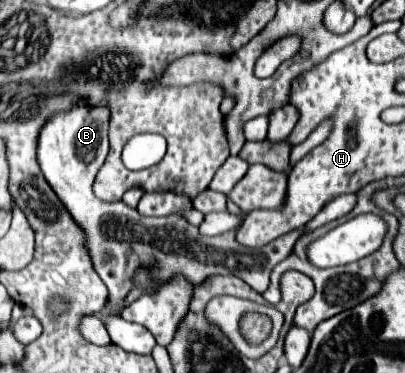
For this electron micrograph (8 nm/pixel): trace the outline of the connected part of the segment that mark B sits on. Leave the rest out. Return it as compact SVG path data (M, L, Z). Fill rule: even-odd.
M82 104L82 106L72 106L66 112L54 112L44 122L44 126L38 134L36 160L40 164L40 170L46 178L46 182L52 186L52 190L64 202L64 206L68 208L72 218L82 226L82 230L86 234L86 242L88 242L88 252L92 256L92 264L94 264L96 272L100 274L100 278L104 280L104 284L108 286L110 306L112 306L112 302L120 302L132 290L132 276L136 276L136 268L146 268L148 272L152 272L152 276L156 276L156 292L176 274L182 274L190 284L196 284L196 286L214 274L234 274L234 276L242 278L248 286L252 286L256 292L260 292L260 294L266 292L266 288L270 284L270 272L274 268L274 258L278 264L290 256L296 240L304 232L304 226L300 230L292 230L292 232L276 238L276 242L270 244L272 248L268 246L264 250L252 250L252 248L240 246L234 238L234 232L226 232L226 234L210 238L210 236L202 236L200 230L196 226L188 224L182 216L146 218L146 216L140 216L140 212L136 208L130 208L124 202L104 202L94 196L92 184L94 184L98 168L104 164L108 150L110 150L108 128L110 128L110 108L108 106Z

